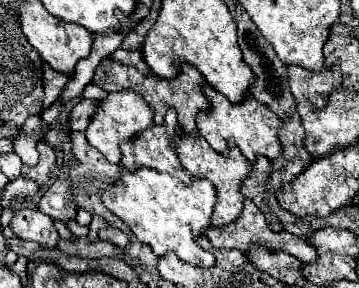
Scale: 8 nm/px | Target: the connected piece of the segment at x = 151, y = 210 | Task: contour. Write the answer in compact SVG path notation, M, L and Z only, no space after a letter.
M141 167L133 173L121 169L119 181L103 193L103 203L121 221L125 221L133 235L141 243L147 243L157 257L175 253L185 263L203 269L215 267L215 255L197 245L197 239L203 237L211 227L211 215L217 203L217 191L213 183L195 177L193 185L183 185L179 179L153 169Z

